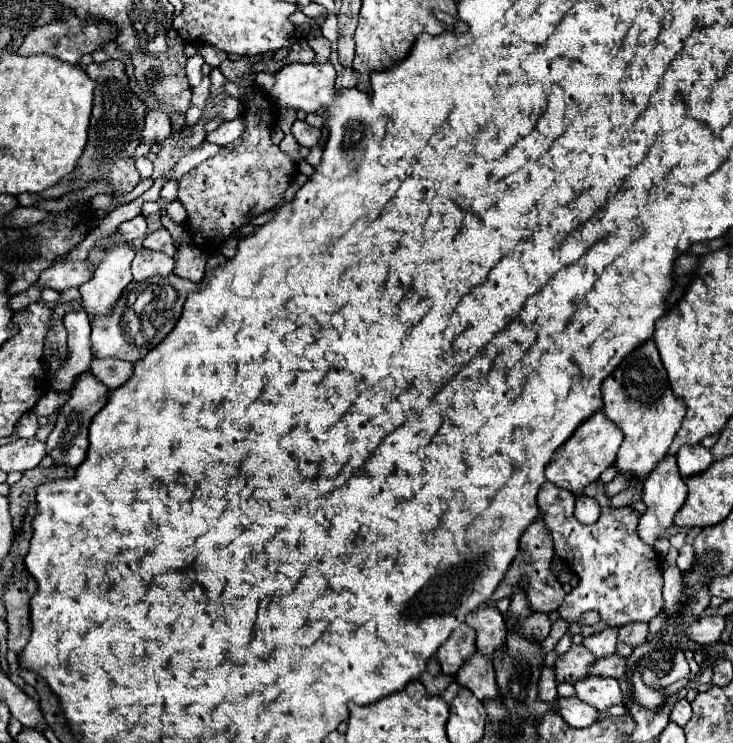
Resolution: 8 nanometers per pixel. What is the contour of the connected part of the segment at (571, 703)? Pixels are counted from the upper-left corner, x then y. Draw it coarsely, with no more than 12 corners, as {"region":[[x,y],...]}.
{"region":[[578,697],[558,699],[570,727],[590,727],[600,711]]}

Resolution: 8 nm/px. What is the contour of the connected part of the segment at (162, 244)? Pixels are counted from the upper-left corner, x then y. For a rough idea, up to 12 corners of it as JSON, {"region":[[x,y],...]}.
{"region":[[164,227],[146,235],[142,247],[174,255],[172,237]]}

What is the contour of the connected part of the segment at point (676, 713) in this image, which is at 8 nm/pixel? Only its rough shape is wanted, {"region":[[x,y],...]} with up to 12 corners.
{"region":[[688,699],[676,701],[670,721],[680,727],[690,721],[692,709]]}

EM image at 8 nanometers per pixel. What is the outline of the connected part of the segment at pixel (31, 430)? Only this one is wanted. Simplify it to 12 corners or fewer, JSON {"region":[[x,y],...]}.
{"region":[[34,411],[22,415],[16,437],[34,437],[38,427],[38,417]]}

